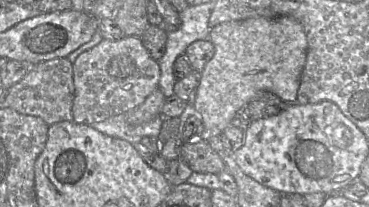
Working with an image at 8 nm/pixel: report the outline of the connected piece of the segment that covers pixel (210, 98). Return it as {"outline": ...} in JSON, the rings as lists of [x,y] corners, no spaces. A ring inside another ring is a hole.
{"outline":[[[279,16],[223,22],[210,29],[208,40],[214,46],[214,55],[200,72],[192,103],[203,123],[202,139],[221,135],[236,114],[261,91],[269,91],[287,104],[296,101],[308,49],[305,31],[297,20],[290,16]]]}

